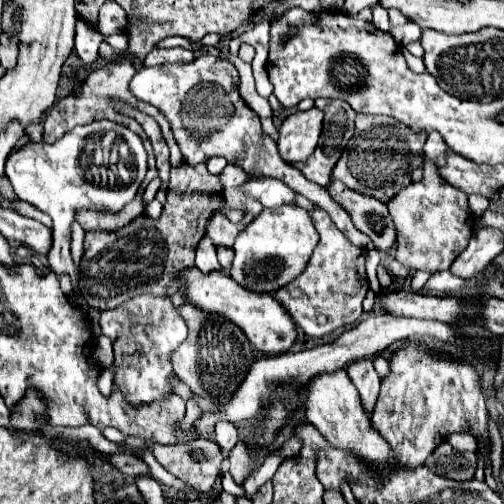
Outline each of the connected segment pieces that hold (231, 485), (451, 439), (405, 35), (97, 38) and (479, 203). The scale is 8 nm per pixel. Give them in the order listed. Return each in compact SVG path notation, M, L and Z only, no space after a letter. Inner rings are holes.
M226 464L222 466L220 478L222 478L222 488L224 488L228 494L234 494L234 496L246 496L246 490L244 490L244 486L236 484L236 482L234 482L234 478L230 476L230 472L226 472Z
M450 434L448 436L448 444L452 444L454 448L458 448L460 452L476 450L476 440L470 434Z
M404 24L404 26L398 26L392 30L392 36L394 40L400 44L400 46L406 46L410 42L416 42L422 38L422 28L418 24Z
M78 22L78 28L76 28L76 54L80 56L80 60L84 64L92 64L98 60L98 46L102 42L102 36L94 30L90 30L86 26L86 22Z
M470 196L470 210L472 210L474 216L484 214L488 208L490 208L490 202L486 198L482 198L482 196Z

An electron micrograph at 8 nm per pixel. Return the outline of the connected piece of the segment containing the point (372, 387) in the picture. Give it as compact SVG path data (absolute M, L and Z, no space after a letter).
M350 364L346 372L348 372L352 384L356 384L358 392L362 396L362 404L370 414L374 410L378 390L380 390L380 376L374 370L374 364Z

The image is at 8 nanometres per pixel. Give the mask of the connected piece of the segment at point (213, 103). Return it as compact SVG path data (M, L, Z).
M202 54L188 64L180 62L140 68L130 82L130 90L138 100L152 104L166 114L166 118L172 122L174 138L188 164L206 162L212 156L224 156L230 164L240 166L248 176L268 176L282 180L292 190L298 190L310 202L326 210L350 242L358 244L360 248L368 246L368 250L372 250L374 244L366 234L360 234L354 224L350 224L350 216L346 216L346 210L334 204L334 200L330 200L328 192L322 186L306 180L302 172L280 158L274 140L268 140L268 136L262 132L258 114L248 108L246 102L240 98L238 84L240 76L234 64L226 62L220 56Z

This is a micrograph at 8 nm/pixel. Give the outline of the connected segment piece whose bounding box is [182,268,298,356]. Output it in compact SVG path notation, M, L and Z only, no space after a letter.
M190 268L182 272L182 292L186 294L186 302L206 312L218 312L234 324L238 324L242 332L246 332L250 344L256 346L262 354L282 354L294 344L298 336L298 328L294 320L288 316L288 310L272 294L246 292L246 288L234 284L234 280L230 280L230 276L226 276L224 272L202 274L198 268Z

